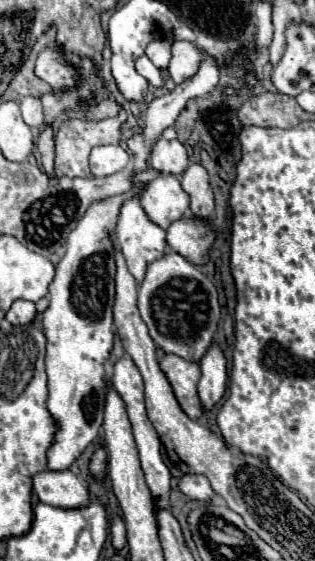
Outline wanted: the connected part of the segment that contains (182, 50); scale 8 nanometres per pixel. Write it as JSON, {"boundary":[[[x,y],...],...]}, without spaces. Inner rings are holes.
{"boundary":[[[175,40],[173,42],[173,58],[169,62],[169,76],[175,84],[181,84],[183,80],[191,78],[197,68],[199,60],[203,58],[201,46],[185,42],[185,40]]]}

